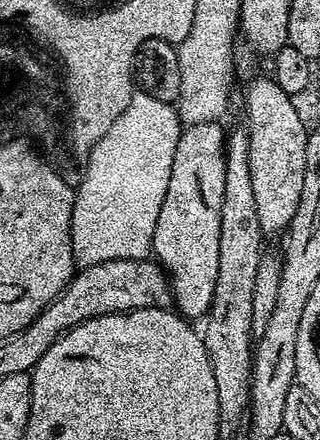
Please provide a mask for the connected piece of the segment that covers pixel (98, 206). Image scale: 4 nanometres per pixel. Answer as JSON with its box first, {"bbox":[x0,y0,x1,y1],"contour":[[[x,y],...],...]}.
{"bbox":[71,92,180,267],"contour":[[[136,92],[110,134],[92,148],[85,163],[87,179],[75,190],[75,207],[71,213],[71,247],[80,267],[101,264],[105,260],[137,260],[152,253],[153,228],[157,228],[165,188],[169,188],[169,172],[173,168],[180,133],[179,112],[172,103],[157,100],[152,94]]]}

